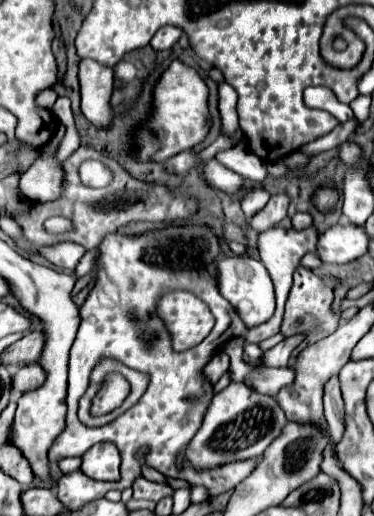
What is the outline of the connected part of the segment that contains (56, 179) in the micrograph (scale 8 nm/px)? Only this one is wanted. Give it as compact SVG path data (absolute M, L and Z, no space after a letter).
M59 124L52 136L52 140L42 148L42 154L36 162L22 174L20 188L26 198L32 202L46 202L58 200L64 192L64 168L56 158L58 146L66 132L64 125Z

